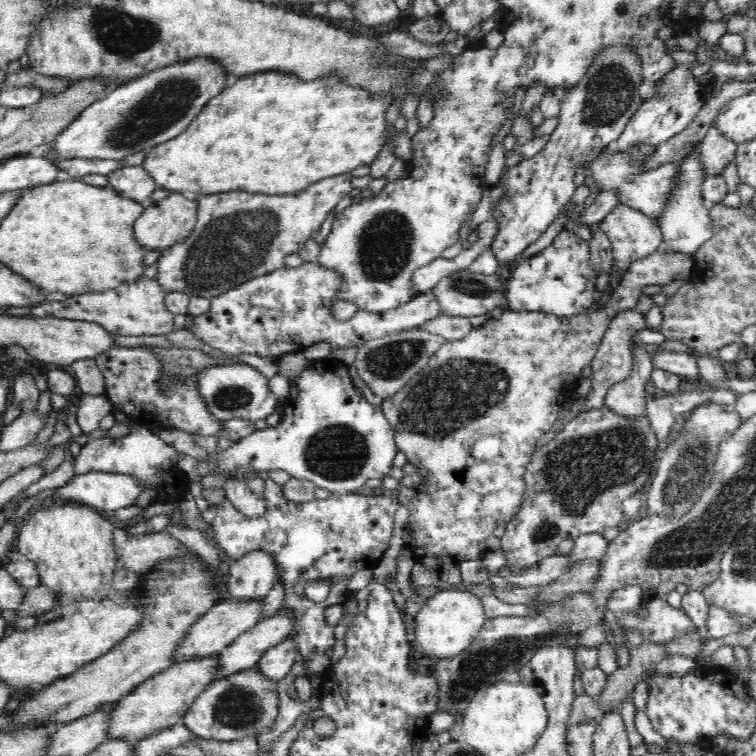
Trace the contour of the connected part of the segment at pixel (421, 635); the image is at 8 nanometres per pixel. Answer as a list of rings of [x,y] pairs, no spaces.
[[[444,587],[430,597],[415,618],[417,641],[431,659],[454,658],[478,636],[487,621],[482,601],[476,595],[457,587]]]

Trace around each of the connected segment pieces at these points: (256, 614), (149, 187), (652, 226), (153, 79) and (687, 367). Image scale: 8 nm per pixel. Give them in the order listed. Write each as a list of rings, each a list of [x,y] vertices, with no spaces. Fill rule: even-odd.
[[[226,596],[220,602],[211,606],[202,617],[185,630],[183,639],[177,642],[172,655],[172,662],[188,662],[198,658],[212,658],[212,654],[219,654],[230,646],[243,632],[252,628],[260,619],[263,612],[262,600],[260,602],[244,602],[231,596]]]
[[[143,165],[129,166],[108,175],[110,186],[122,197],[135,200],[146,208],[152,203],[152,194],[157,189],[156,181]]]
[[[618,202],[599,224],[599,230],[610,240],[616,266],[625,271],[636,260],[646,258],[646,256],[657,252],[658,246],[664,241],[658,219],[649,218],[642,214],[641,210],[623,202]]]
[[[204,57],[184,64],[172,64],[117,85],[107,95],[90,103],[51,142],[52,157],[124,160],[140,150],[150,152],[156,145],[176,138],[202,107],[222,92],[225,73],[219,64]]]
[[[658,350],[651,355],[652,367],[678,374],[683,380],[700,380],[696,359],[685,352]]]

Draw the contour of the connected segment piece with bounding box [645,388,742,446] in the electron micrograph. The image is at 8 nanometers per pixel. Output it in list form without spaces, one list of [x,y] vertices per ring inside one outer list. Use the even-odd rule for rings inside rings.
[[[681,388],[674,392],[666,392],[664,396],[647,394],[645,398],[645,412],[650,419],[650,423],[658,435],[658,446],[664,442],[668,435],[672,433],[674,420],[680,416],[708,402],[714,402],[720,405],[736,404],[742,393],[728,388],[718,388],[718,390],[681,392]]]

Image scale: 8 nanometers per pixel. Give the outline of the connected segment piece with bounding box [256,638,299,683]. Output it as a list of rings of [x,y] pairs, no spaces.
[[[286,638],[280,644],[269,648],[258,659],[256,665],[265,678],[277,683],[288,676],[288,672],[298,658],[293,642]]]

